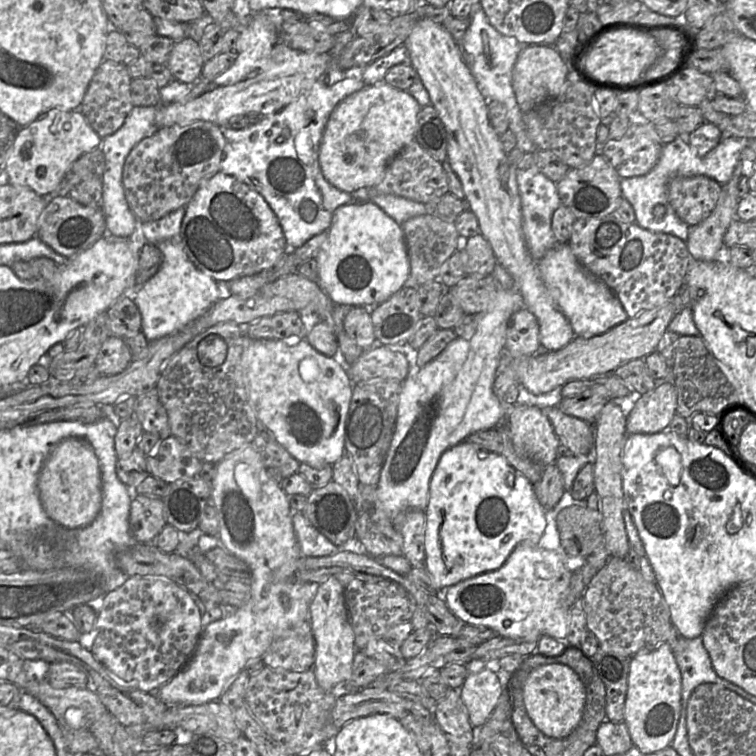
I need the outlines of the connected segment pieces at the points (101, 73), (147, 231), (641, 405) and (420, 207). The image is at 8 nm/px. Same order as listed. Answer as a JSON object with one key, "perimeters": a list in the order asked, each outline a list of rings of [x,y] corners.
{"perimeters":[[[[102,61],[97,68],[80,105],[80,112],[89,125],[101,137],[115,133],[124,123],[134,107],[131,101],[130,84],[132,78],[128,66],[112,61]]],[[[180,207],[158,220],[140,222],[139,226],[146,241],[157,245],[161,241],[177,239],[185,212],[186,207]]],[[[658,382],[657,386],[642,394],[627,417],[626,432],[654,434],[668,430],[676,415],[677,389],[672,382]]],[[[390,194],[369,195],[369,201],[378,205],[399,225],[410,218],[427,214],[427,206],[420,202]]]]}

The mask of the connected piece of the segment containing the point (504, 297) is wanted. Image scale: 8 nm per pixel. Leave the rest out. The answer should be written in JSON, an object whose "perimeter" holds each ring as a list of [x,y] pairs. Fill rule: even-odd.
{"perimeter":[[[497,283],[497,290],[487,308],[475,315],[476,330],[473,336],[468,340],[456,337],[436,358],[420,368],[415,376],[407,377],[402,383],[393,436],[375,486],[378,499],[391,518],[407,510],[425,510],[431,477],[447,449],[463,442],[475,432],[496,428],[505,421],[504,401],[500,401],[494,394],[493,383],[505,352],[509,319],[523,308],[523,297],[517,289],[504,290]]]}

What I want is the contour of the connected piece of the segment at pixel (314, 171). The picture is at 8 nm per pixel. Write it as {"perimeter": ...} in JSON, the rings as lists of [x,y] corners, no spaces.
{"perimeter":[[[361,75],[345,77],[332,86],[323,84],[321,76],[292,103],[278,112],[263,117],[258,123],[242,130],[223,128],[226,146],[220,171],[237,178],[263,196],[280,222],[288,250],[298,248],[313,236],[328,231],[335,210],[354,201],[353,193],[341,191],[325,179],[319,164],[319,150],[332,111],[343,99],[364,86]]]}

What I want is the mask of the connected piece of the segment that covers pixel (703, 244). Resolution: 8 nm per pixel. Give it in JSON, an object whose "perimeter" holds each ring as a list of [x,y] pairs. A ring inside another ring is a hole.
{"perimeter":[[[738,162],[732,178],[721,187],[720,196],[717,205],[711,215],[699,223],[689,227],[688,238],[685,241],[687,248],[695,260],[713,262],[722,257],[724,253],[724,235],[732,221],[737,219],[737,207],[740,201],[738,195],[738,184],[742,176],[746,175],[744,163]]]}

